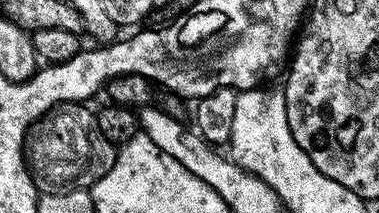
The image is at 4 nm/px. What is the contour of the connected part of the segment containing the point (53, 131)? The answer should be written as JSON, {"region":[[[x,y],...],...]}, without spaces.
{"region":[[[63,102],[54,106],[31,127],[26,138],[26,161],[32,177],[49,191],[88,190],[110,168],[116,159],[117,147],[98,128],[96,110],[88,104]]]}

